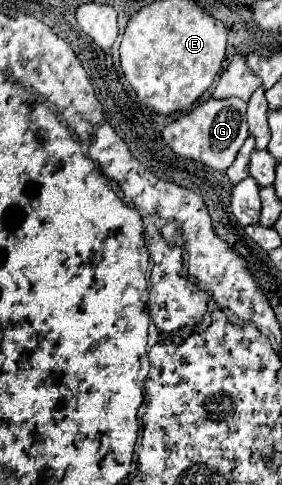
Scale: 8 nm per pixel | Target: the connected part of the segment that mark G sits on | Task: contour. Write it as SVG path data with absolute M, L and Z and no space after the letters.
M235 97L229 99L209 99L201 105L197 105L195 109L191 109L189 113L185 113L183 117L179 117L177 121L169 123L163 129L163 141L183 159L193 159L193 161L201 161L203 165L211 167L213 171L225 173L239 149L243 147L245 139L249 137L247 131L247 117L245 117L245 107L247 103Z

